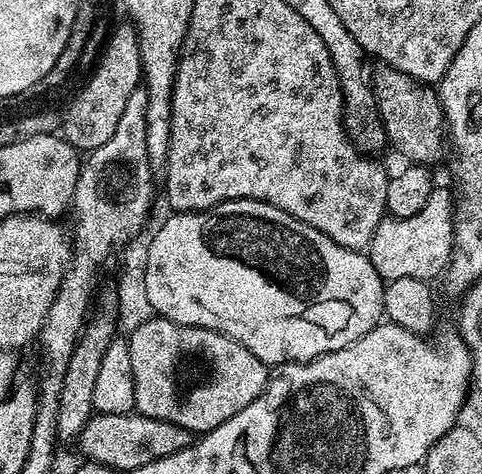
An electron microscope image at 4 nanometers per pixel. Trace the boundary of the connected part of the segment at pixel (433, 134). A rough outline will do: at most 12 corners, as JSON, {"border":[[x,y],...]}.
{"border":[[371,67],[384,137],[412,164],[446,150],[440,95]]}

